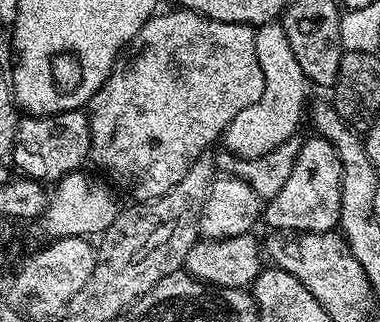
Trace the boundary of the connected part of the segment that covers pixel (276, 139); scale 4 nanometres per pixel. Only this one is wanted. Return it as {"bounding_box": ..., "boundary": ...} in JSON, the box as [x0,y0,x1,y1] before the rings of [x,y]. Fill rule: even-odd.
{"bounding_box":[223,21,311,159],"boundary":[[[280,21],[260,24],[255,30],[255,57],[259,57],[259,69],[263,69],[263,94],[255,105],[247,105],[243,113],[235,116],[235,121],[227,125],[223,136],[224,150],[230,151],[232,155],[238,155],[244,159],[251,157],[263,157],[263,153],[271,153],[275,145],[283,145],[291,136],[298,134],[297,126],[301,123],[301,114],[306,114],[305,98],[309,95],[311,84],[309,78],[303,73],[303,68],[299,66],[295,53],[291,50],[291,41],[287,41],[285,26]]]}

